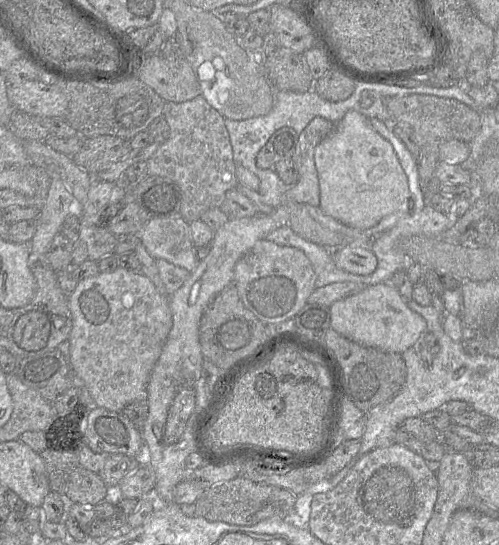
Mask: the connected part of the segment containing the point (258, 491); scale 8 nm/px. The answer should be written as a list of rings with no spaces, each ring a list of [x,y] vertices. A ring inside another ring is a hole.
[[[244,477],[218,483],[202,491],[195,505],[195,516],[208,521],[219,521],[231,525],[250,526],[269,518],[284,517],[293,509],[296,496],[275,486],[257,484]]]

